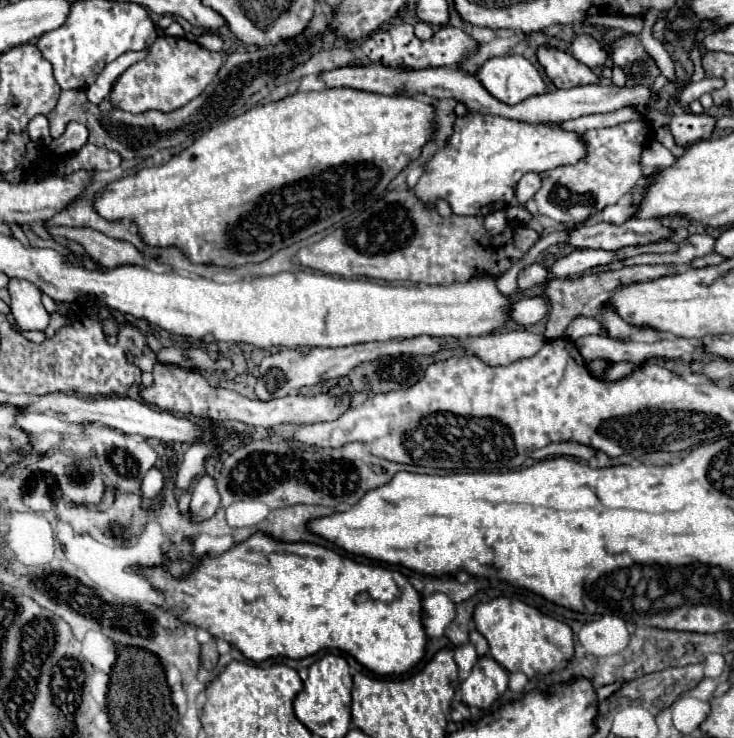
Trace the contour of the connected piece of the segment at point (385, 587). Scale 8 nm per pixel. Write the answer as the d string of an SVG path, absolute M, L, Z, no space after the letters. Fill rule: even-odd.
M255 533L221 555L203 555L199 559L193 553L193 541L183 539L167 547L165 561L185 561L191 565L181 577L171 575L167 565L141 567L141 575L165 597L165 607L179 621L201 627L213 637L231 643L255 663L279 655L303 659L321 649L339 649L351 653L377 675L399 675L417 665L425 653L427 635L421 623L421 595L399 571L357 563L315 543L279 541L267 533Z

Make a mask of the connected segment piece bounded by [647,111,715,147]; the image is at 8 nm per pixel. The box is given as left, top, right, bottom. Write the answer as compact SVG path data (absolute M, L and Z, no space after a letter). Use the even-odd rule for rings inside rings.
M655 111L655 113L647 113L647 119L651 121L651 125L669 123L671 133L675 137L675 143L681 147L687 147L687 145L693 145L701 139L713 137L713 127L715 127L713 117L693 115L693 113L681 113L681 115L667 119L663 113Z

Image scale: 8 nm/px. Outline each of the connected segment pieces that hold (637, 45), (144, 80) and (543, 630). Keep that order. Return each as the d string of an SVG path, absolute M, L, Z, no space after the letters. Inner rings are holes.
M625 35L623 39L619 39L615 45L613 45L613 53L611 53L611 59L615 65L623 67L627 63L633 63L633 61L645 61L649 55L645 53L641 41L639 41L639 35Z
M159 37L153 45L149 55L131 65L113 85L111 89L111 103L115 109L129 111L129 113L143 113L149 109L157 111L173 111L189 103L191 99L199 97L205 87L213 81L221 67L221 55L199 47L195 41L189 39L175 39L175 37Z
M497 597L489 603L479 603L473 613L477 631L489 643L489 655L507 671L521 671L529 679L535 677L537 671L549 673L563 659L573 657L573 633L571 627L563 621L547 617L539 613L535 607L523 601L511 601L507 597Z

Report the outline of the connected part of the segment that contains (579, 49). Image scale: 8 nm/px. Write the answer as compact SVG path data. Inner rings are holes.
M577 35L577 39L571 45L571 53L575 55L577 61L581 61L587 67L597 67L603 69L605 61L607 61L607 51L601 43L597 43L597 39L593 39L591 35Z

